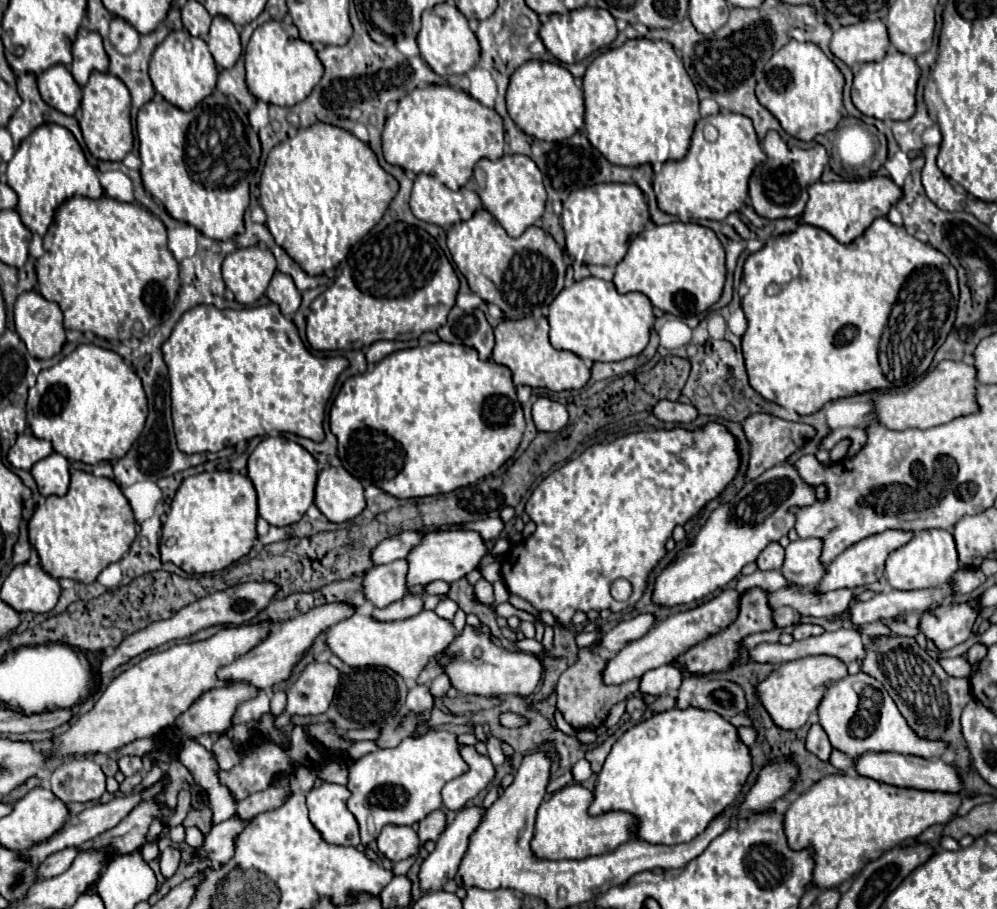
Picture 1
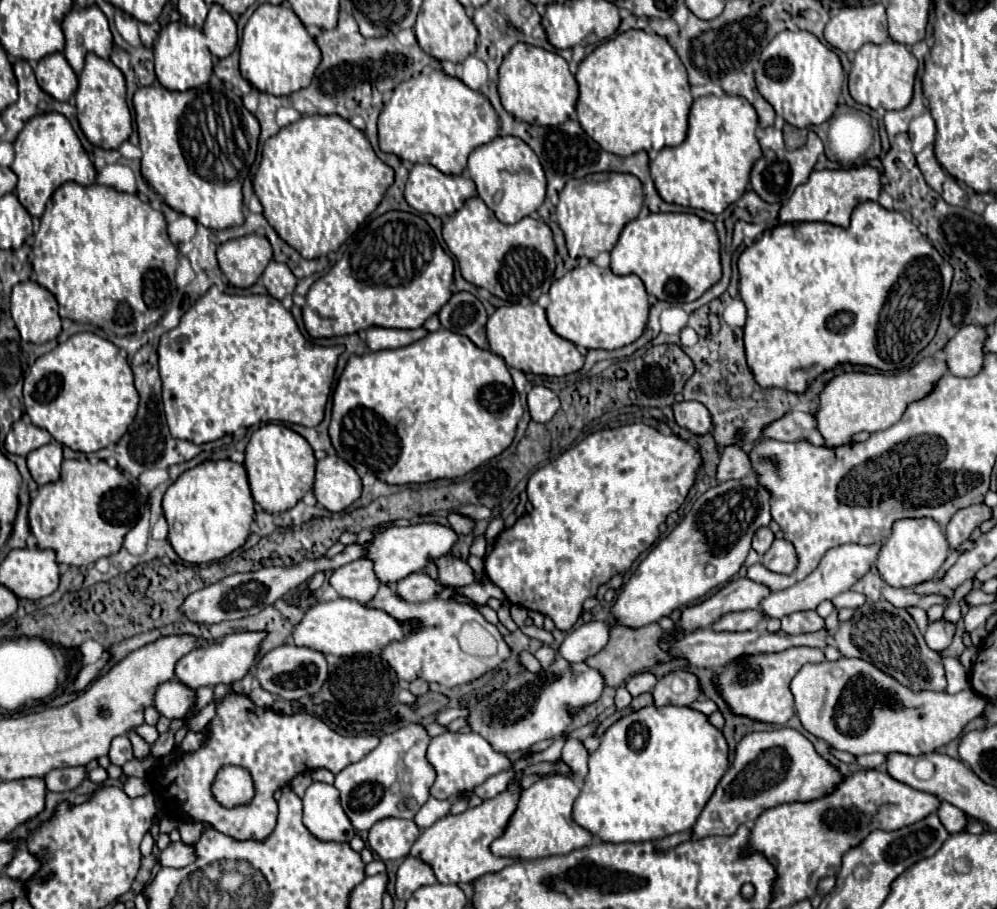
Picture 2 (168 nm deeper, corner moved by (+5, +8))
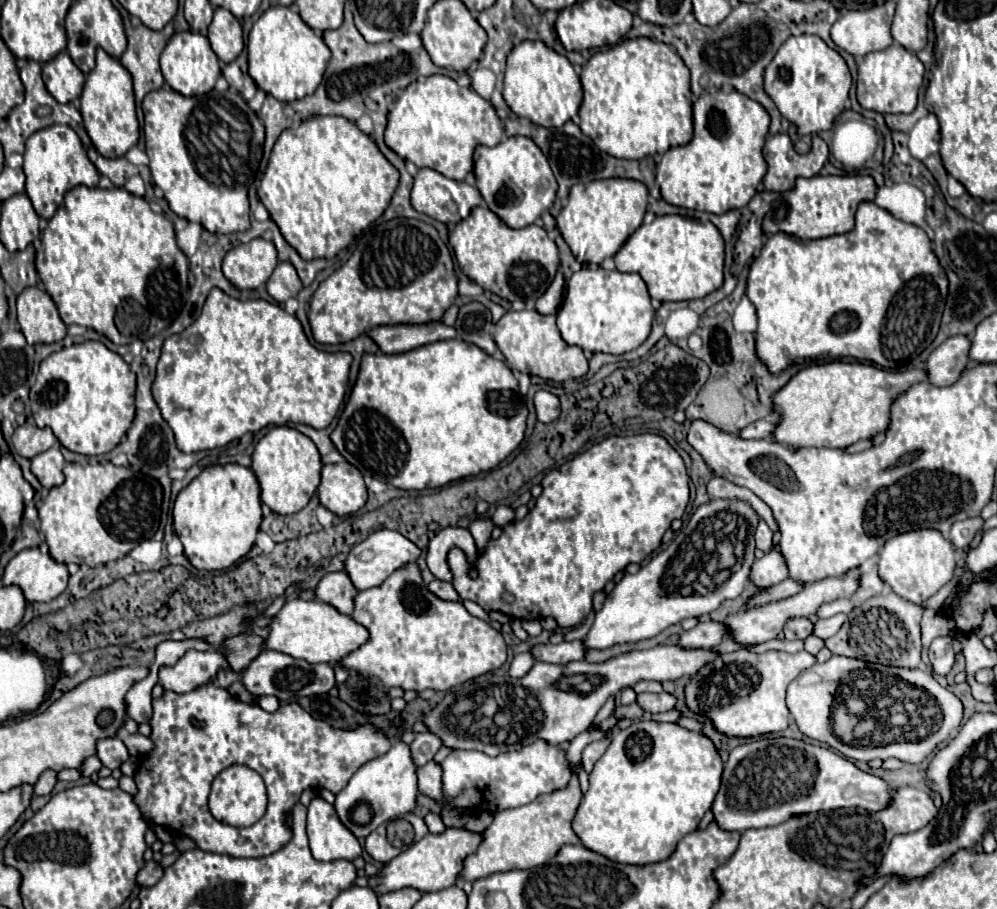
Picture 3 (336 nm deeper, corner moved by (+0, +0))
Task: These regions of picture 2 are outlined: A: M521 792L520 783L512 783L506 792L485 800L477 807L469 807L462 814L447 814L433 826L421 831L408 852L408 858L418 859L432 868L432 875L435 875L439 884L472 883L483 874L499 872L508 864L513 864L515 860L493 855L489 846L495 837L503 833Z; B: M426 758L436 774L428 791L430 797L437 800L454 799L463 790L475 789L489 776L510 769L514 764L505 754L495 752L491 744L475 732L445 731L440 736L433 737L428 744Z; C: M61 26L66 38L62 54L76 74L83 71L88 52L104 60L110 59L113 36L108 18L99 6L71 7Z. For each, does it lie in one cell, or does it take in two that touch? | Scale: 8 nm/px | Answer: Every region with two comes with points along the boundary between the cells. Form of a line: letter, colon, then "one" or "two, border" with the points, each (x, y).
A: one
B: one
C: one

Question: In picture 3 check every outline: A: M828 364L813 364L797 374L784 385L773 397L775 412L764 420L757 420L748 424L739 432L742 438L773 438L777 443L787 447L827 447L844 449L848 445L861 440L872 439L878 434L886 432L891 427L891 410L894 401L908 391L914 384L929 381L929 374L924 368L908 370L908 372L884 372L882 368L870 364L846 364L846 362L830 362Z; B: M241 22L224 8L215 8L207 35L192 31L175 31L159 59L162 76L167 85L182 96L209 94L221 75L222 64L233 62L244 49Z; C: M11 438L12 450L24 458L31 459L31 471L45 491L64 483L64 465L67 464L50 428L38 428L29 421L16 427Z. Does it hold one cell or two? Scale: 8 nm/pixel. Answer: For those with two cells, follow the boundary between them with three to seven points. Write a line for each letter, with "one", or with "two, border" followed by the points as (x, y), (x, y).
A: two, border (775, 410), (780, 416), (773, 430), (772, 437)
B: two, border (207, 35), (206, 37), (211, 49), (222, 63)
C: two, border (57, 444), (53, 444), (30, 458)

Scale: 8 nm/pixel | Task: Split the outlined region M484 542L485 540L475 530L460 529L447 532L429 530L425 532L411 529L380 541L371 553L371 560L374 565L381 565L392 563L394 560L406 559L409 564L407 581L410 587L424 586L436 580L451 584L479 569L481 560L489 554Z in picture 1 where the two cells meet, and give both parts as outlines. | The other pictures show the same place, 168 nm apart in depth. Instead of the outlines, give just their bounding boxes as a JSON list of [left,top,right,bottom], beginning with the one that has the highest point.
[[371,529,425,565],[406,530,489,586]]

